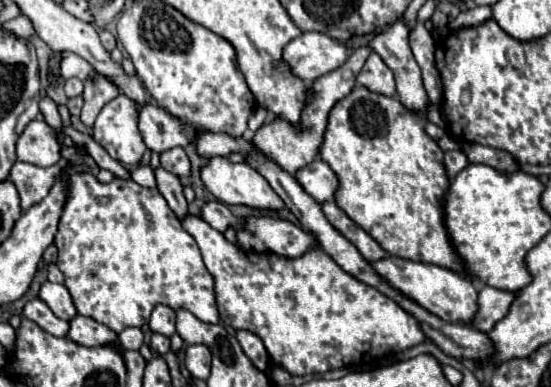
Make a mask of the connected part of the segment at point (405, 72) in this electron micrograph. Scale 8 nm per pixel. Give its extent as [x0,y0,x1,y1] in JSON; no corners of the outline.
[371,19,429,113]

